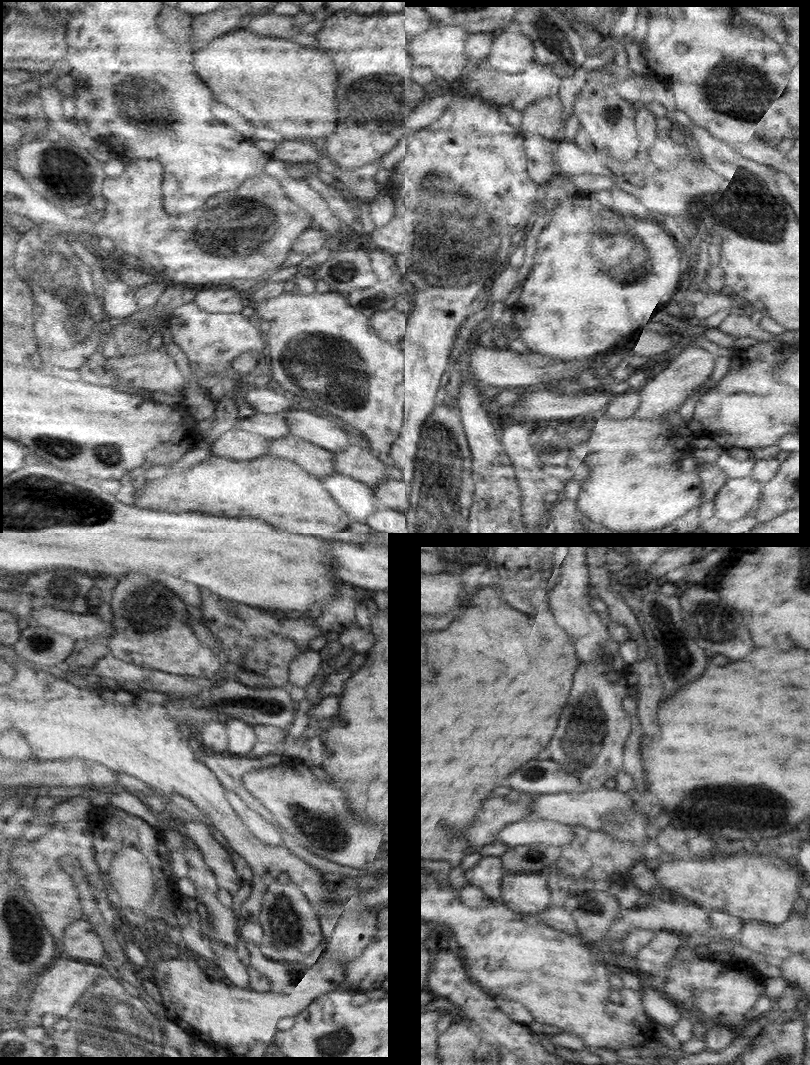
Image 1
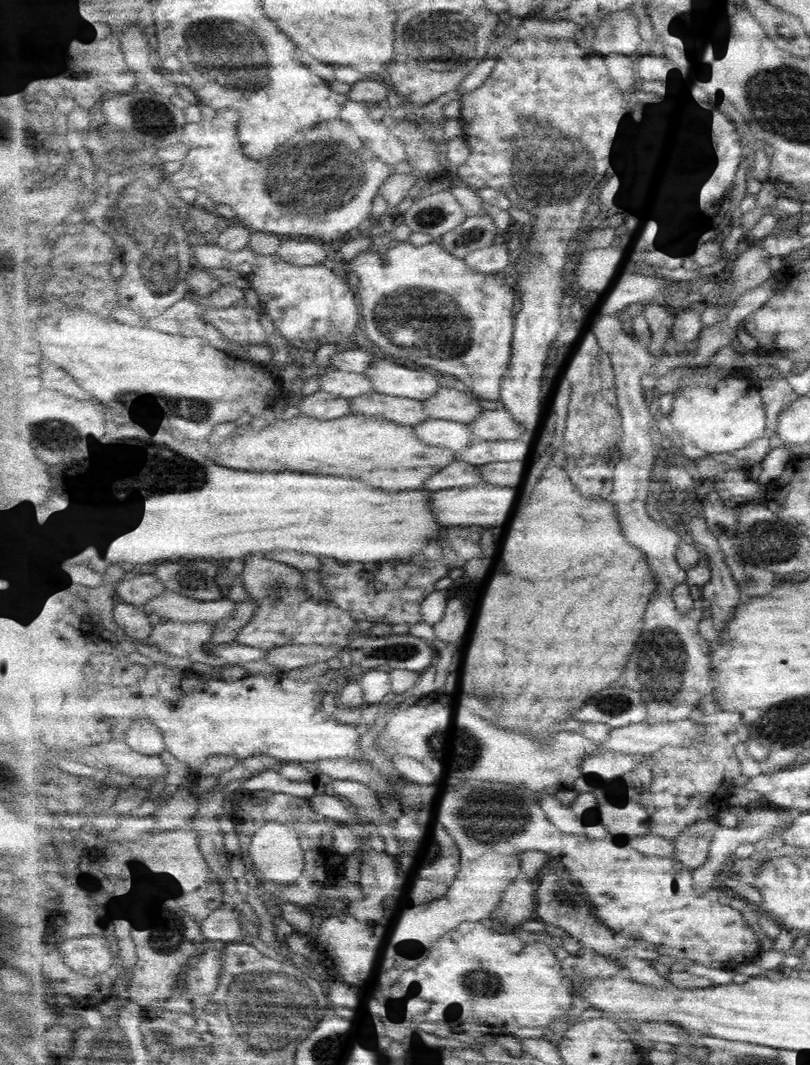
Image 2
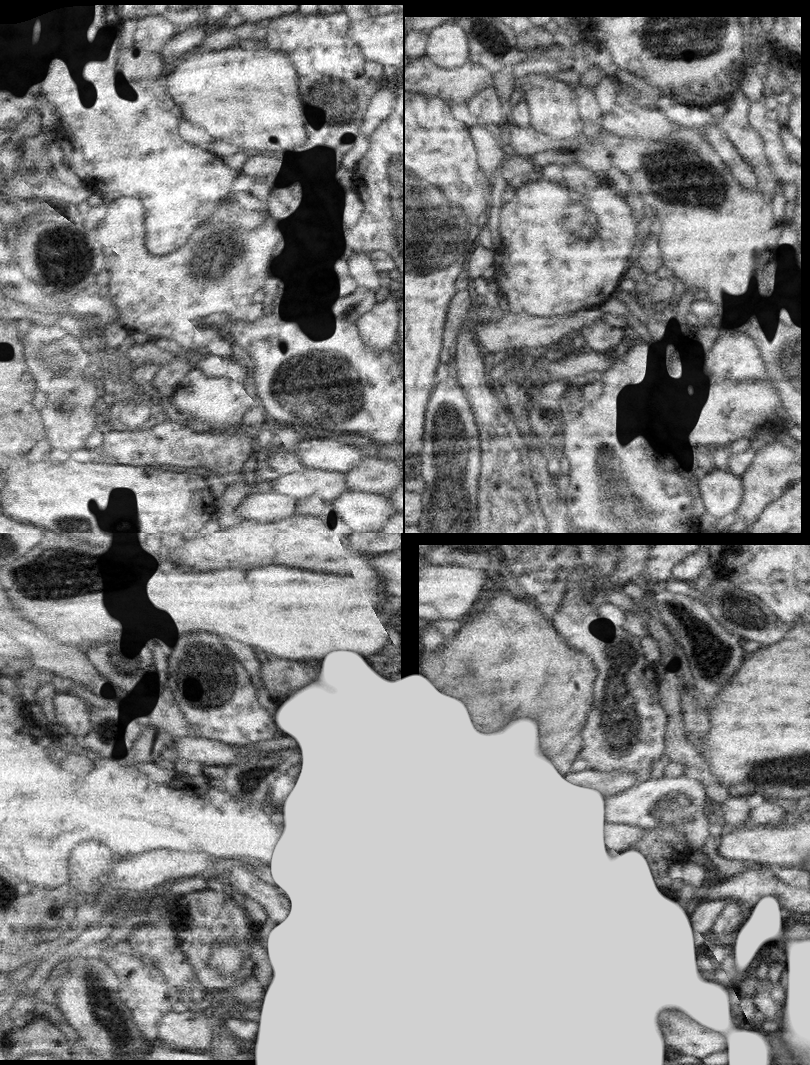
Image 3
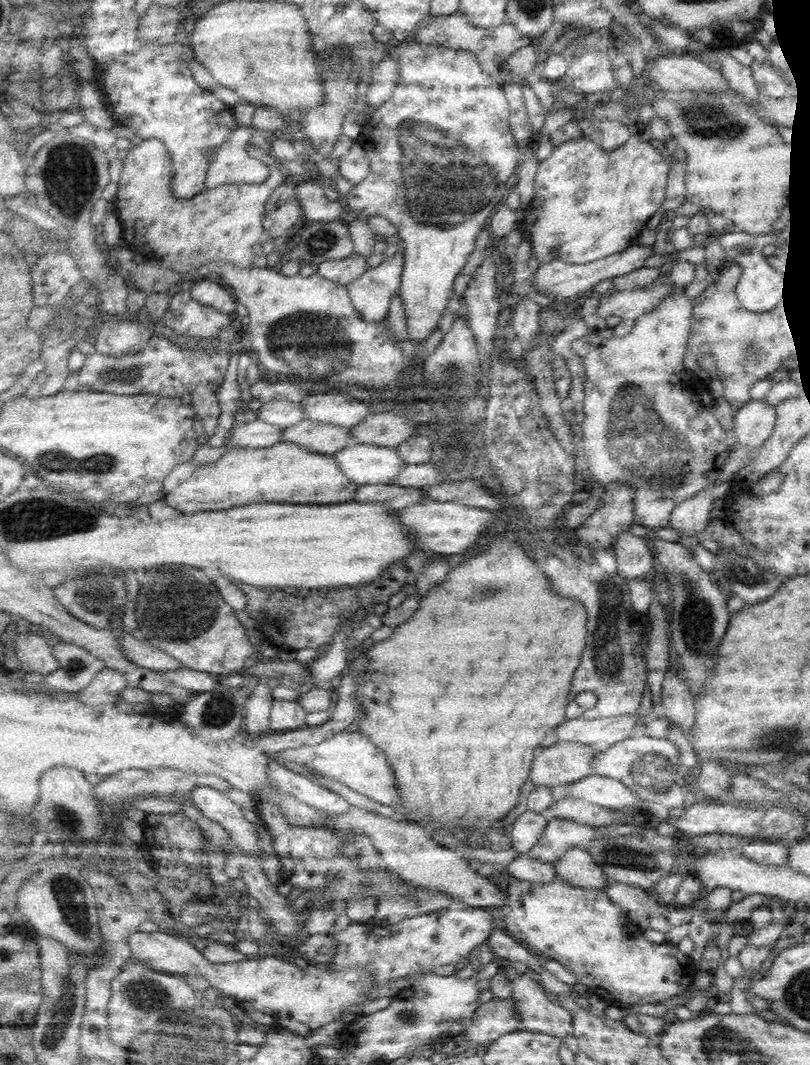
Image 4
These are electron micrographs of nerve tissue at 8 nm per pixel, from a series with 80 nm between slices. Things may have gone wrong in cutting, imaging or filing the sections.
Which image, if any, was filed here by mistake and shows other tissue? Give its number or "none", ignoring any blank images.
none

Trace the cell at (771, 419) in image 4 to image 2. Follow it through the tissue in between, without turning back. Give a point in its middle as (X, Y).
(798, 426)

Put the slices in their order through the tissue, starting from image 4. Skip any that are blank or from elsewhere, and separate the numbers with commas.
4, 3, 1, 2

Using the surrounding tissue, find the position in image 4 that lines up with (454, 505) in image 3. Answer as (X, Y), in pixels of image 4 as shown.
(459, 446)

